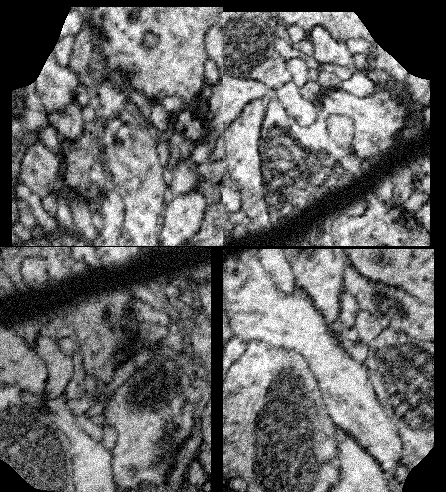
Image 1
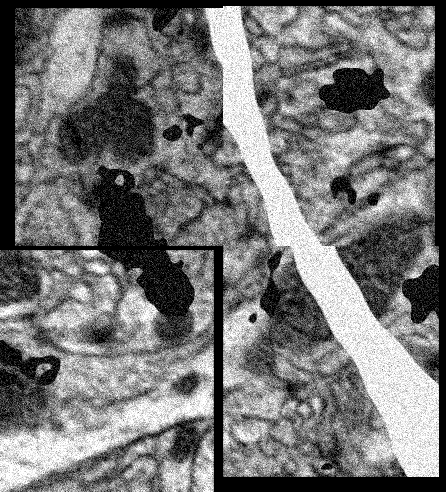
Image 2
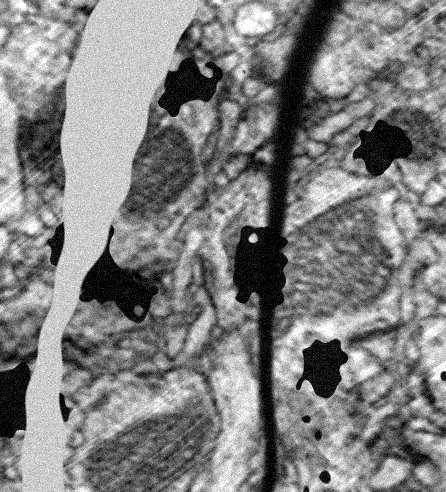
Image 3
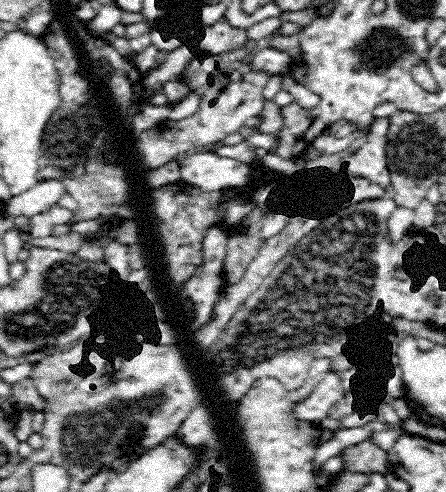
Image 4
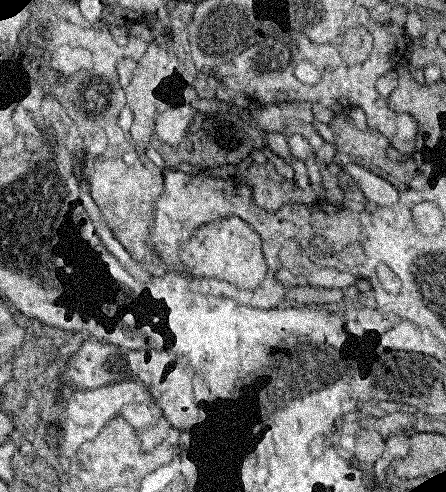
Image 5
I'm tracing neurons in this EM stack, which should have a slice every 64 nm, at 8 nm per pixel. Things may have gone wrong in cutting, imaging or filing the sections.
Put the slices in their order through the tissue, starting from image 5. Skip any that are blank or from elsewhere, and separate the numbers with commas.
5, 2, 4, 1, 3

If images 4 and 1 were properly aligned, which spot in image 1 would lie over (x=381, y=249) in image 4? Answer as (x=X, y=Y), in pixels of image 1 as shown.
(x=310, y=129)

